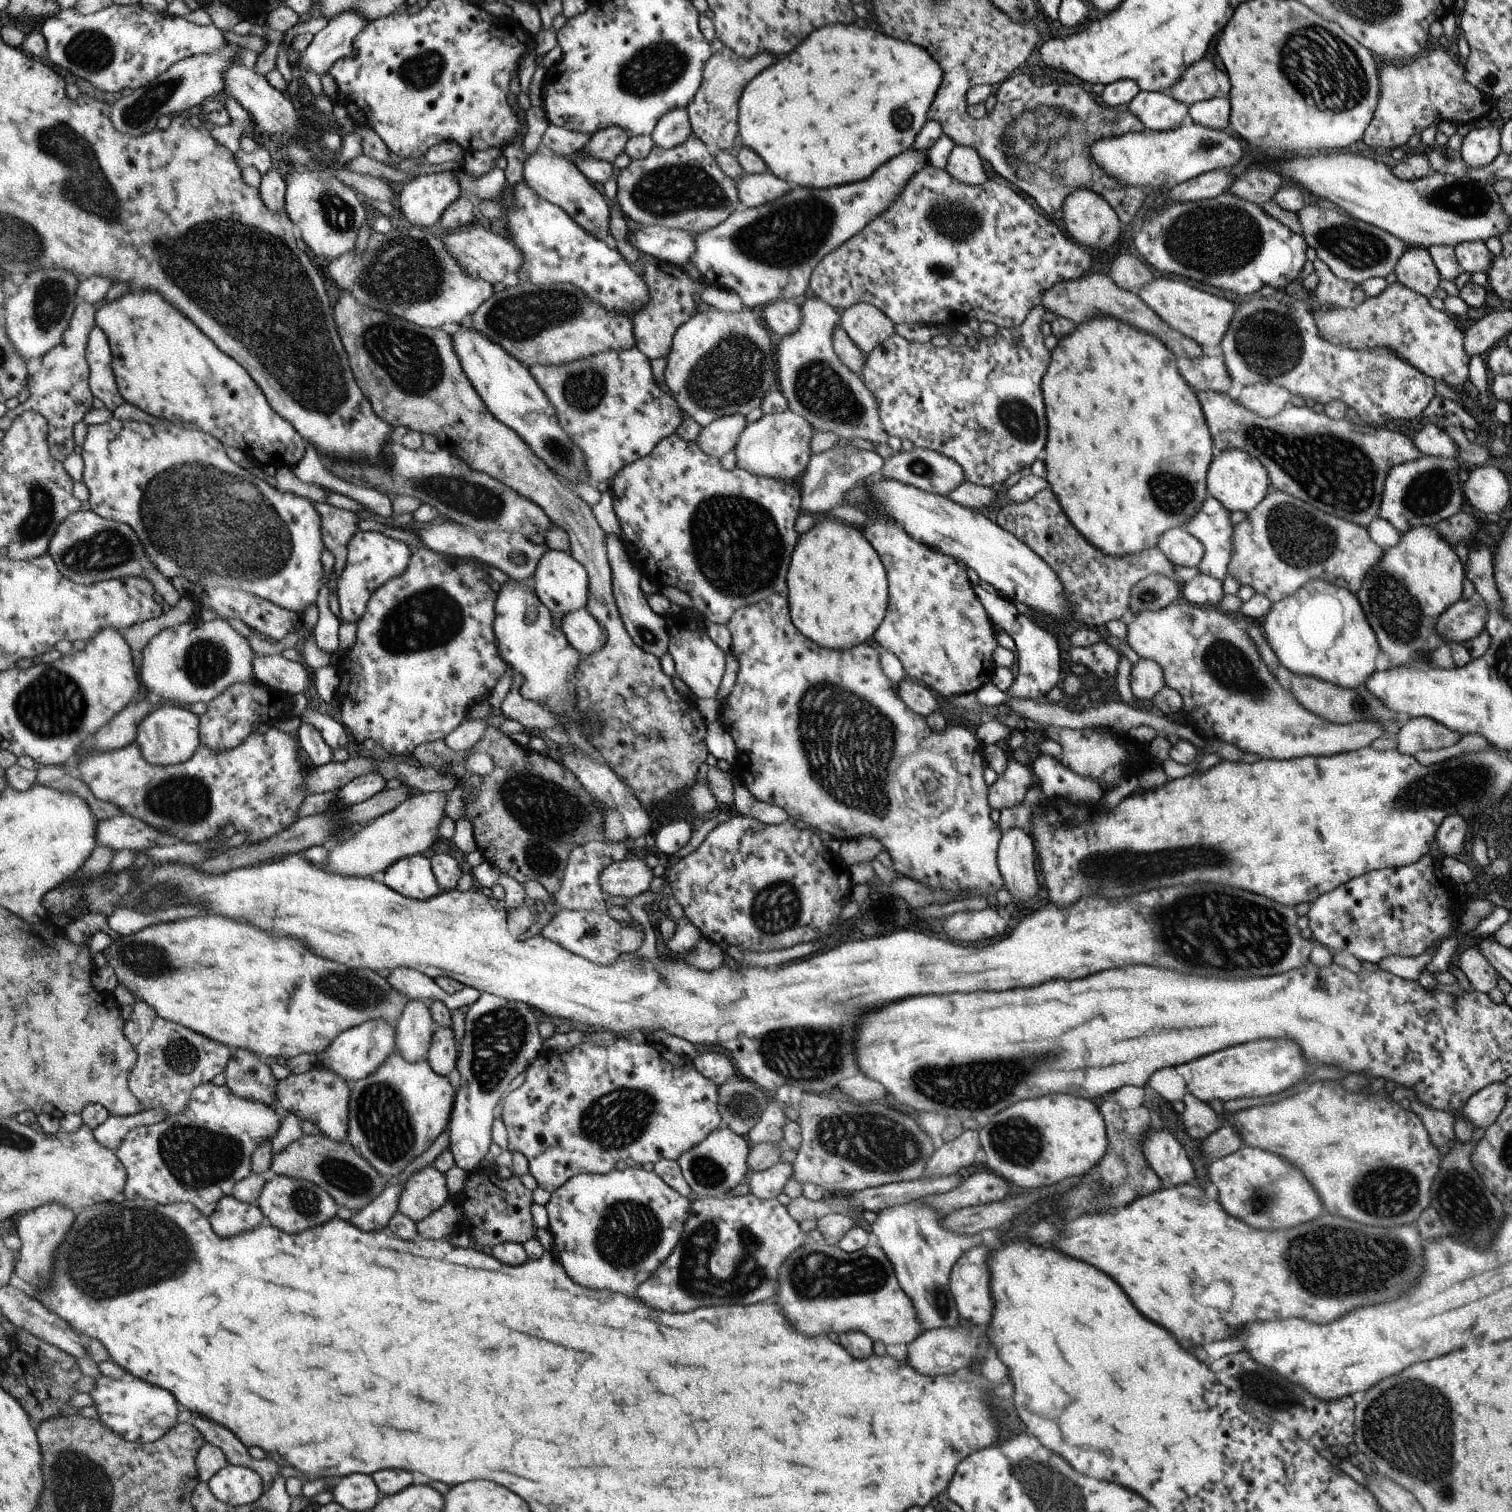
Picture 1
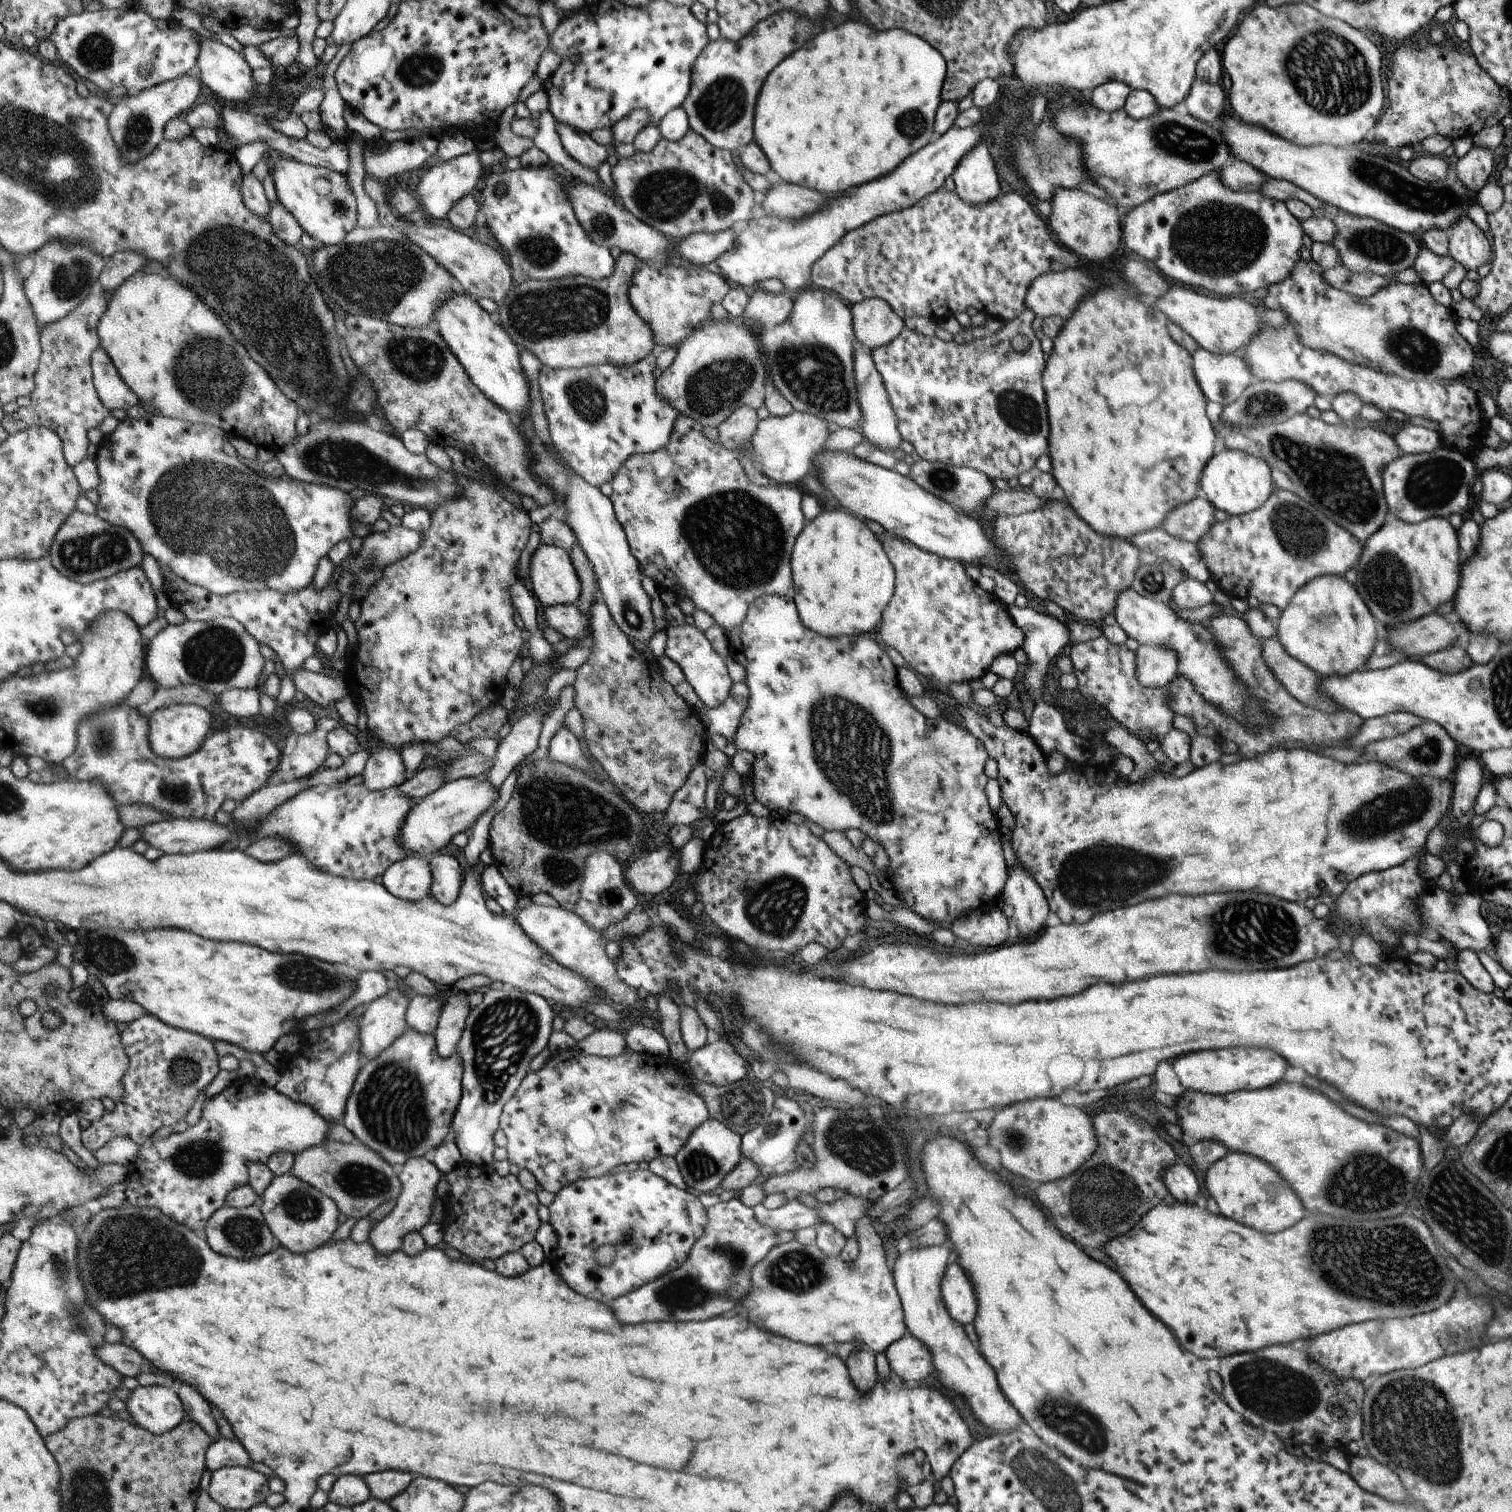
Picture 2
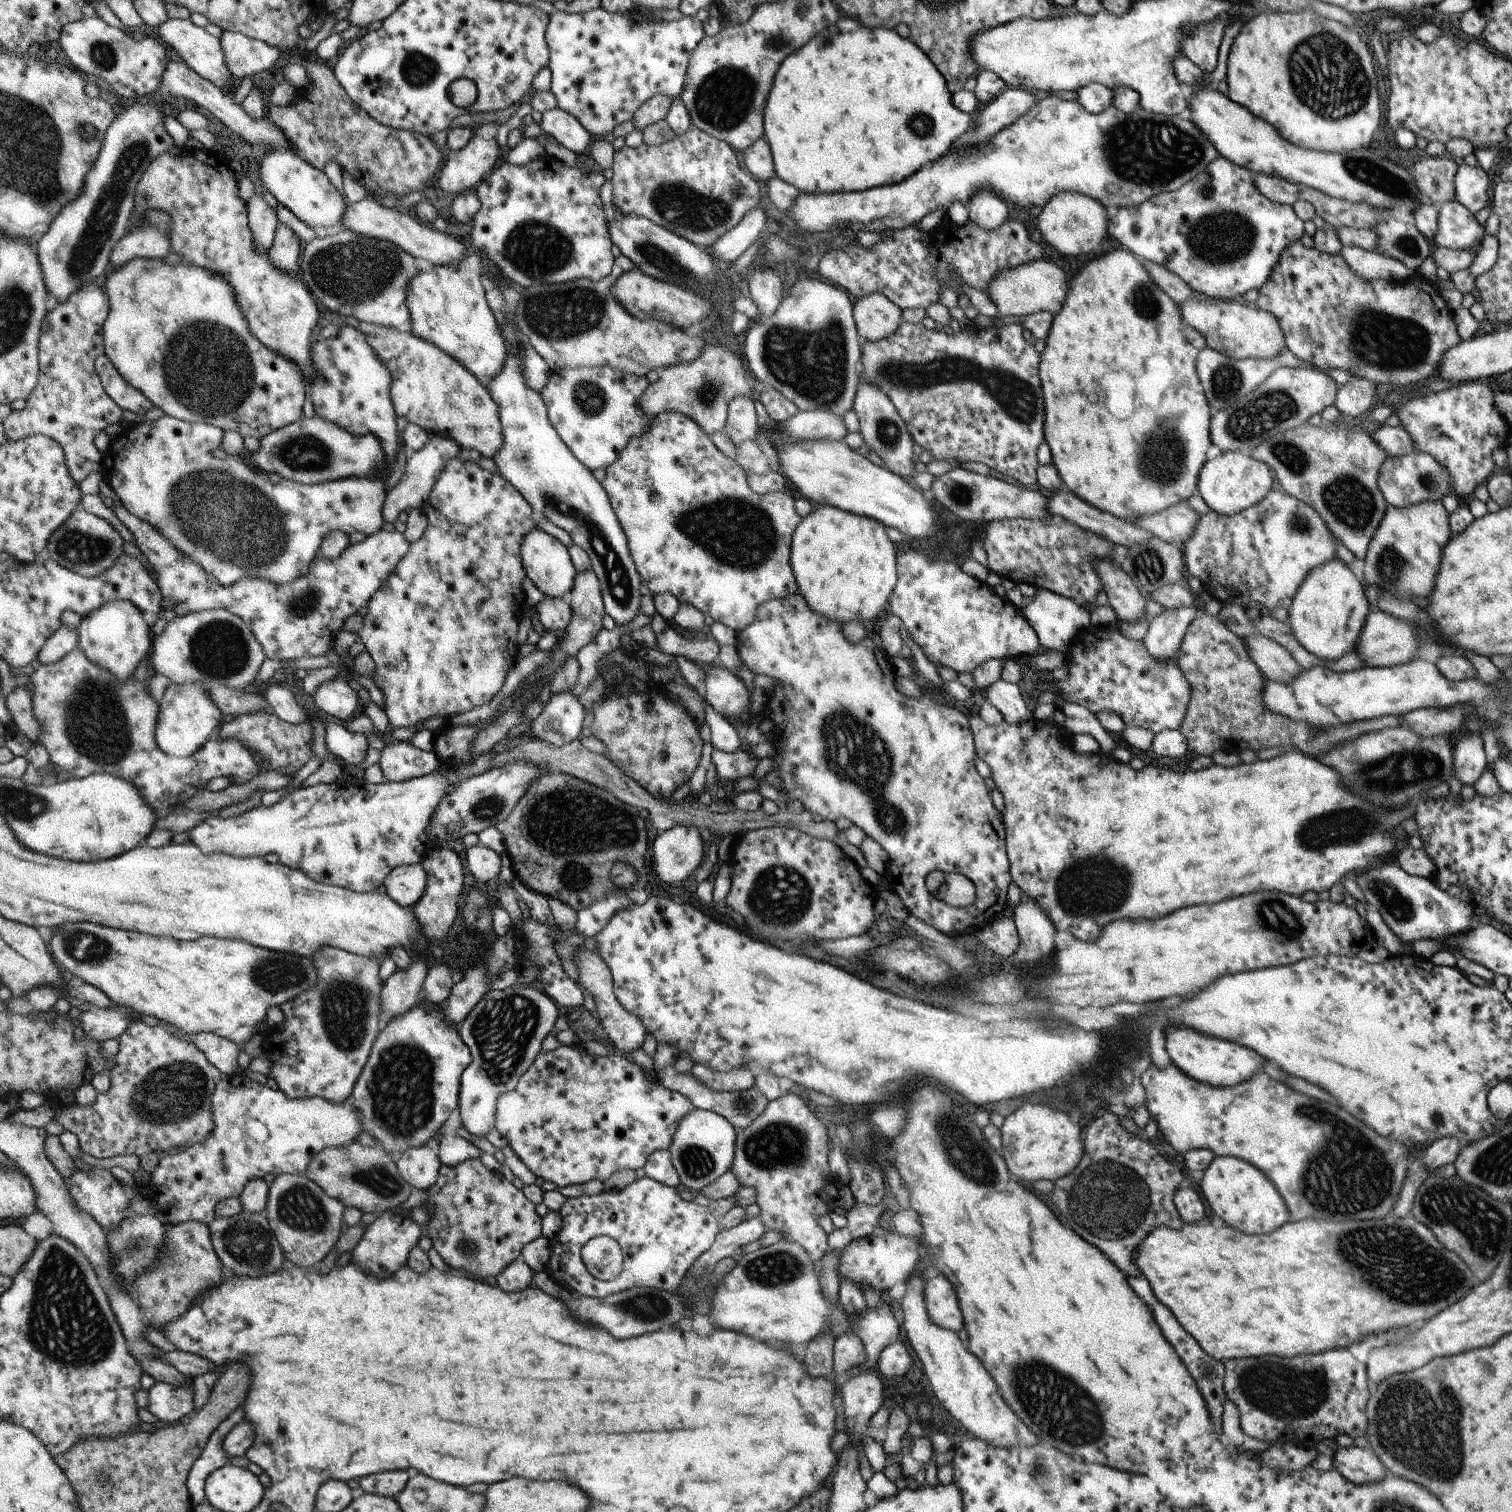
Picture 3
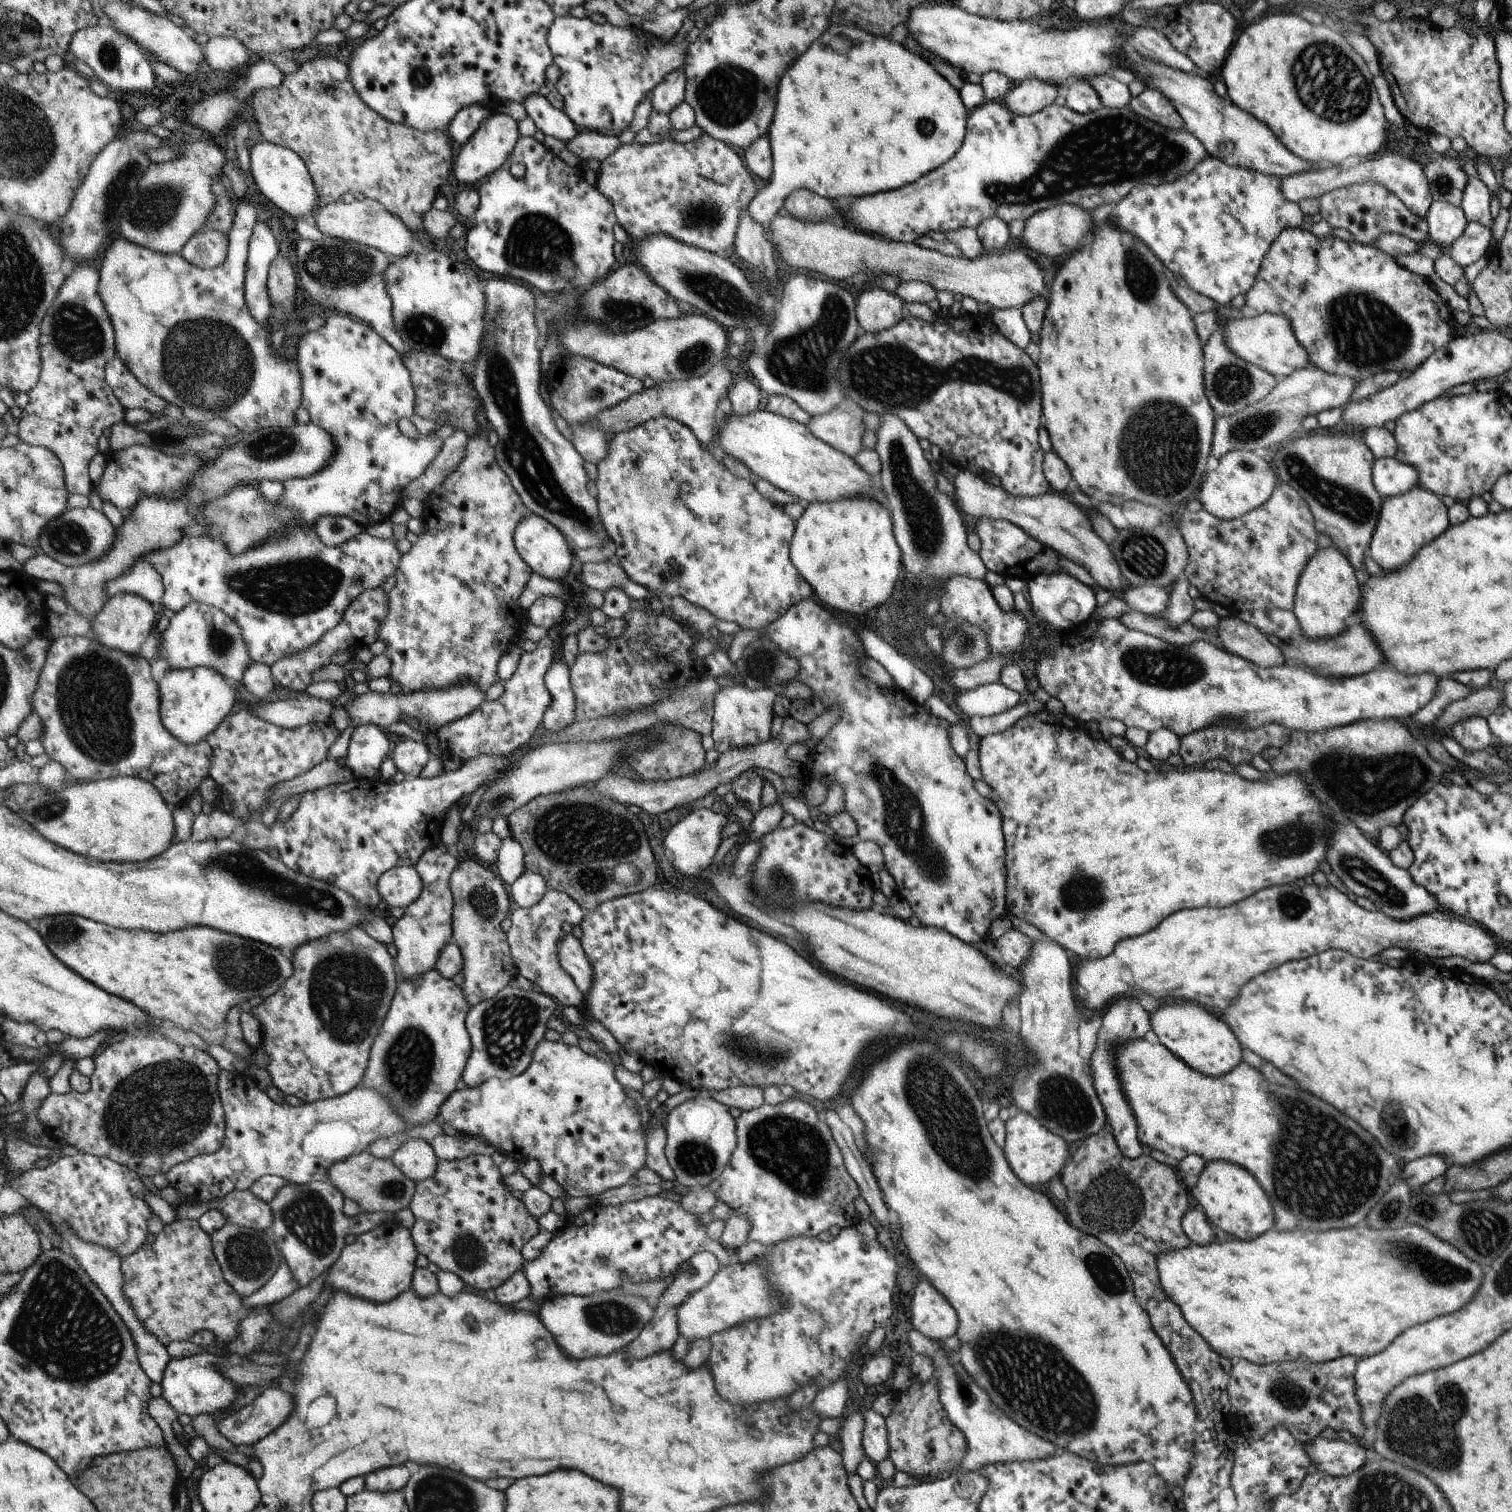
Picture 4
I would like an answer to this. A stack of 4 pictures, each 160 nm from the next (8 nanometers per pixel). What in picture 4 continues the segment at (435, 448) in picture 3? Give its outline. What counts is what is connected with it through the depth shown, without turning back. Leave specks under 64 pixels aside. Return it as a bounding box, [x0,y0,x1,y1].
[402,429,469,502]

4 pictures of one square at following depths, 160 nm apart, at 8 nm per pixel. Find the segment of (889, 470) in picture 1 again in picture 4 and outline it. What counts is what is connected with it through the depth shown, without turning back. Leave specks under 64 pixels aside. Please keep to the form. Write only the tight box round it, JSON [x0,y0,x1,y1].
[955,470,1122,590]

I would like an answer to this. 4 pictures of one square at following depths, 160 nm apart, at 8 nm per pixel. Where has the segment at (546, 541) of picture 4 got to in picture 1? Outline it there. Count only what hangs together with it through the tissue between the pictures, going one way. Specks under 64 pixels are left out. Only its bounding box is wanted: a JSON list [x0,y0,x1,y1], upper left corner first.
[533,549,589,614]

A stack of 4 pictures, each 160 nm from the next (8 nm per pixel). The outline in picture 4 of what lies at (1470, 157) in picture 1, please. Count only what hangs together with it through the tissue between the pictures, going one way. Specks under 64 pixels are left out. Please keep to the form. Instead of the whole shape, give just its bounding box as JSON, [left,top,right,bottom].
[1460,177,1493,229]

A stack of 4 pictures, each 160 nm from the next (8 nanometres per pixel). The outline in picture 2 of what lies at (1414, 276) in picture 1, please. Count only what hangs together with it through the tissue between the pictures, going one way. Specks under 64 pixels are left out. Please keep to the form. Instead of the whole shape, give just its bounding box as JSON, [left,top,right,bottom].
[1412,246,1456,287]

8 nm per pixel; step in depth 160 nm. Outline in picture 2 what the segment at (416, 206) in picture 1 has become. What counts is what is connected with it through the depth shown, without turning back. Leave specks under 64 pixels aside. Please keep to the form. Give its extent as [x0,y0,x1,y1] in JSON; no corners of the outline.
[416,150,484,222]

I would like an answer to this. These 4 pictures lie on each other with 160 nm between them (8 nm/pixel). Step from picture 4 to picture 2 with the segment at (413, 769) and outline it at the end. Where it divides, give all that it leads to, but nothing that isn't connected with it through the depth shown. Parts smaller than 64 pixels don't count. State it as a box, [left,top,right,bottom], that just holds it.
[362,745,406,792]

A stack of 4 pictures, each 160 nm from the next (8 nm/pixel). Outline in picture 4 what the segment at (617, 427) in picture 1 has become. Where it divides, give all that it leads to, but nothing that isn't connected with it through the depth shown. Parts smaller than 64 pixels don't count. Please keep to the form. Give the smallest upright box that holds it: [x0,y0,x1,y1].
[545,354,645,464]

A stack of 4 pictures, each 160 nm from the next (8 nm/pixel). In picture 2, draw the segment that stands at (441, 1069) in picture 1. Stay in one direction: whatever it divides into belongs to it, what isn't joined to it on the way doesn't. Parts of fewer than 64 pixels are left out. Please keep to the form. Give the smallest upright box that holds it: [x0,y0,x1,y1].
[433,992,470,1058]

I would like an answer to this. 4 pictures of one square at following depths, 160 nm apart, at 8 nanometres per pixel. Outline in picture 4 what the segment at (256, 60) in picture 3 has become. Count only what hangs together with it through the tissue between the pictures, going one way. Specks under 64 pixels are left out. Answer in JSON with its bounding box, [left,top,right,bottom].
[203,37,250,74]

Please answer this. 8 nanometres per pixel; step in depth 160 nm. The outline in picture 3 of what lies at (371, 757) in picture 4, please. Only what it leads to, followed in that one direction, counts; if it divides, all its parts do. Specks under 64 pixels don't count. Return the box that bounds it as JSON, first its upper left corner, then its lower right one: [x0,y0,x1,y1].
[325,723,368,765]

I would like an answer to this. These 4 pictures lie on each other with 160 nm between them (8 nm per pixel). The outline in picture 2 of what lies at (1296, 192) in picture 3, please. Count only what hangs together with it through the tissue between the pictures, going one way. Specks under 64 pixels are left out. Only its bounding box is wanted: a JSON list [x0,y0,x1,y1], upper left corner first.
[1218,157,1267,192]

